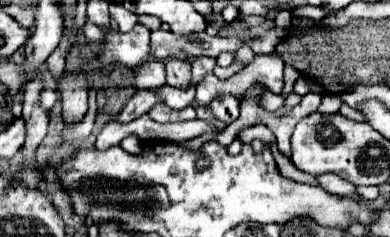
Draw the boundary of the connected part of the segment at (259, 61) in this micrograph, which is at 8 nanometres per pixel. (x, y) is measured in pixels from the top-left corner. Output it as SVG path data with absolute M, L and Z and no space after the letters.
M276 52L270 56L256 56L254 62L250 64L252 84L264 84L272 92L280 94L284 88L284 72L282 70L284 70L284 62Z

